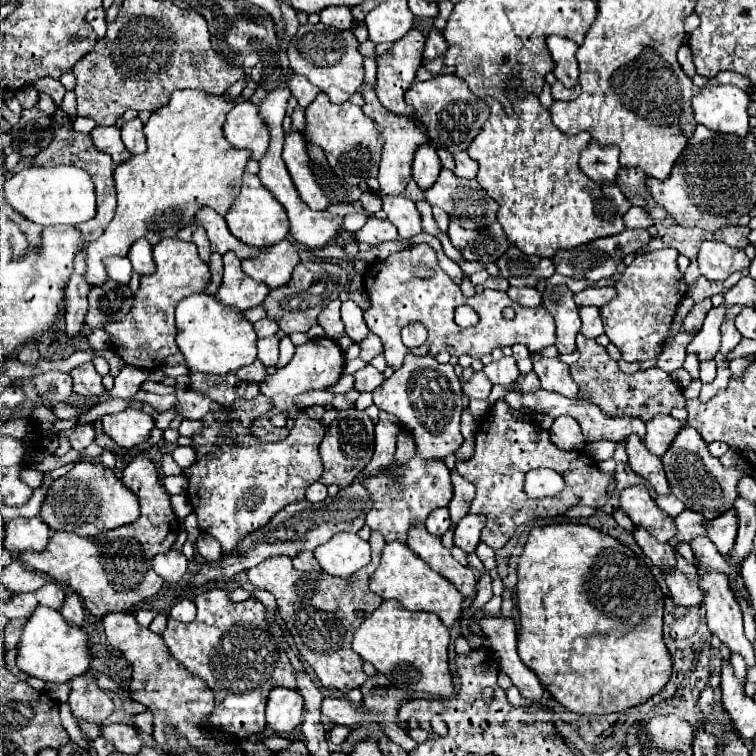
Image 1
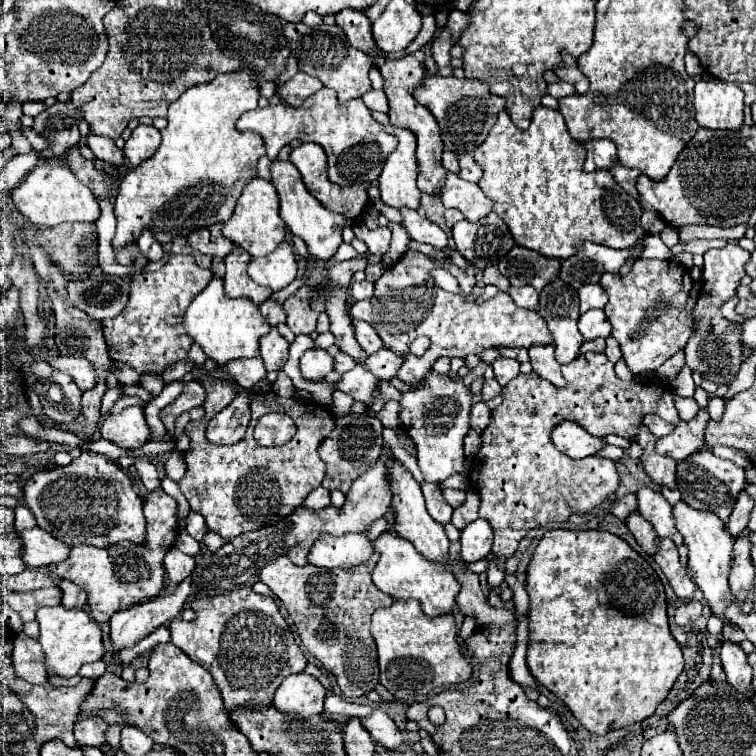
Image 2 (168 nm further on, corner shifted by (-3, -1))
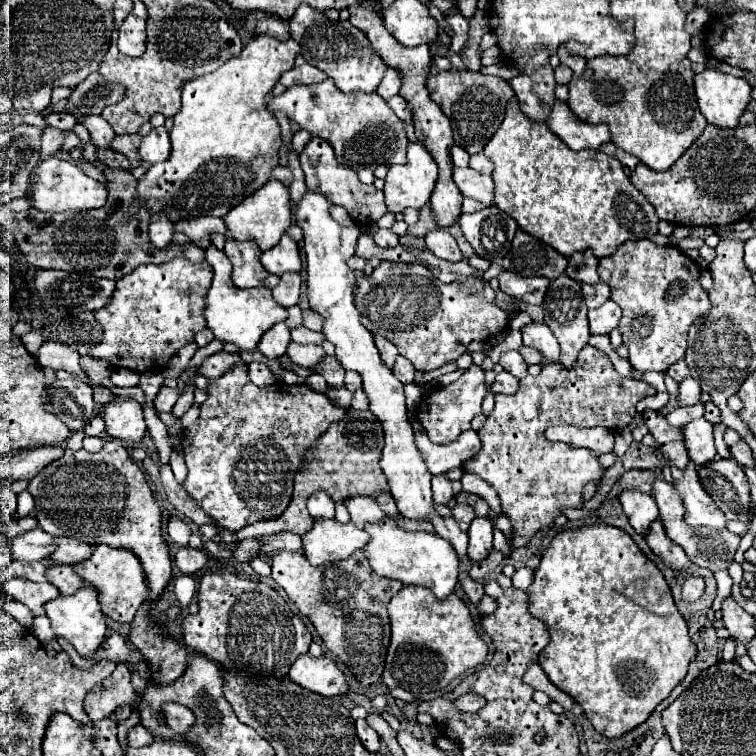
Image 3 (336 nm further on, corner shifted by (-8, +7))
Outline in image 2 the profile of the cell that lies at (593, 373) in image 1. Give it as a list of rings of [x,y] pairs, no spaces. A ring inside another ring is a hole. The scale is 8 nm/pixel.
[[[579,354],[573,362],[563,366],[563,378],[567,386],[558,388],[535,372],[519,374],[503,388],[503,402],[491,412],[491,422],[481,432],[483,444],[475,456],[469,480],[481,496],[479,514],[493,528],[493,554],[501,560],[515,554],[519,542],[531,528],[547,526],[549,522],[567,522],[571,514],[587,514],[611,500],[619,488],[613,460],[603,456],[589,456],[583,460],[567,458],[551,444],[551,428],[563,420],[571,420],[595,436],[617,434],[635,438],[647,414],[657,414],[669,424],[679,424],[673,402],[675,394],[669,384],[623,382],[615,376],[613,362],[609,362],[605,354]],[[543,460],[555,460],[555,464],[559,464],[557,488],[531,488],[531,484],[541,484],[539,466],[543,466]],[[559,490],[571,492],[571,496],[563,496]]]

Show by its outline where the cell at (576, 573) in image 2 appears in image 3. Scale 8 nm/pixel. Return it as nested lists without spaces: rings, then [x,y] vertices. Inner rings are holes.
[[[594,524],[594,526],[584,526],[578,530],[562,530],[558,532],[550,546],[544,550],[540,566],[534,572],[534,582],[530,584],[530,588],[526,590],[528,598],[530,598],[530,612],[532,616],[540,618],[548,630],[550,630],[550,642],[544,648],[544,652],[540,652],[538,656],[538,664],[542,666],[542,670],[546,672],[546,676],[550,678],[550,682],[560,688],[562,692],[570,694],[582,708],[586,718],[592,722],[592,726],[596,728],[596,732],[608,736],[608,738],[618,738],[624,732],[636,728],[638,724],[642,724],[650,712],[664,700],[668,698],[668,694],[680,684],[680,680],[686,676],[688,664],[694,660],[696,656],[696,646],[692,644],[690,636],[688,636],[688,628],[686,622],[682,618],[682,614],[678,612],[674,600],[672,600],[672,592],[662,576],[662,572],[658,570],[658,566],[648,560],[644,556],[644,552],[636,546],[636,542],[630,538],[630,534],[626,534],[624,530],[616,528],[616,526],[608,526],[608,524]]]

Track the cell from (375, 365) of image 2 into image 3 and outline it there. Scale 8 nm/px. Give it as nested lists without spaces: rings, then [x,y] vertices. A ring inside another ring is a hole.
[[[396,356],[396,364],[394,364],[394,368],[392,368],[392,372],[394,372],[394,376],[402,382],[402,384],[408,384],[408,382],[412,382],[414,380],[414,374],[416,374],[416,368],[404,358],[404,356]]]

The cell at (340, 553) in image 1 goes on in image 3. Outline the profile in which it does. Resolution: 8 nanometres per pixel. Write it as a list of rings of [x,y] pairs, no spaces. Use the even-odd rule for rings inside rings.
[[[316,520],[314,528],[302,536],[304,556],[312,566],[344,560],[362,550],[368,540],[366,530],[356,528],[352,522],[340,524],[338,520]]]

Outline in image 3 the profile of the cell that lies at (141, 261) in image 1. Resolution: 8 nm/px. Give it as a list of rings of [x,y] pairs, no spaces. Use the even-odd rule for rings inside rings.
[[[154,214],[152,220],[150,220],[150,230],[148,232],[150,232],[150,242],[156,248],[166,248],[172,240],[174,226],[164,214]]]

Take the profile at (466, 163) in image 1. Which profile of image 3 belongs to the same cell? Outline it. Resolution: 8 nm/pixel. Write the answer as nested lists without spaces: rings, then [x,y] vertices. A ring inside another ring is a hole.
[[[480,152],[480,154],[472,154],[472,156],[470,156],[470,168],[474,168],[474,170],[490,176],[492,170],[494,170],[494,164]]]

